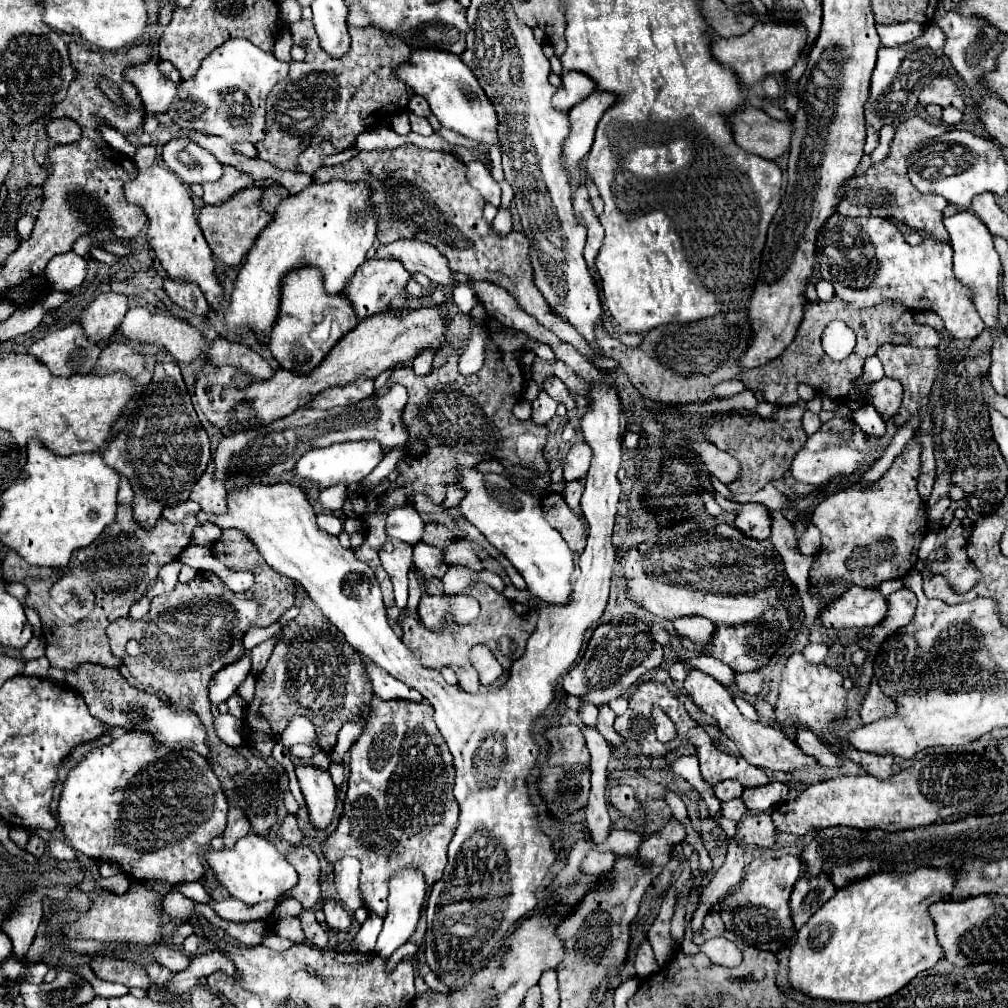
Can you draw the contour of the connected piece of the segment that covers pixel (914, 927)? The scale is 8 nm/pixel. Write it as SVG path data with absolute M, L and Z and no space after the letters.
M953 867L917 868L909 874L879 872L869 878L851 882L837 890L797 932L797 942L789 958L789 982L795 990L813 998L827 998L837 1002L875 1002L895 994L909 984L919 972L933 968L943 950L935 938L935 924L927 912L933 902L945 900L955 888L957 876Z

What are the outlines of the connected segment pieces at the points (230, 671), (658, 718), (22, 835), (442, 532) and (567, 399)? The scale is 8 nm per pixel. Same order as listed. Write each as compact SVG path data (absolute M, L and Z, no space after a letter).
M245 652L245 658L237 660L233 666L225 666L223 670L219 670L209 682L209 702L213 706L219 706L221 702L227 702L229 696L235 694L237 686L245 680L249 670L251 670L249 652Z
M653 706L651 708L653 712L653 718L655 718L655 732L657 732L657 740L659 742L669 742L677 736L677 728L675 724L669 720L669 716L659 708L659 706Z
M11 827L9 837L18 847L25 850L25 846L29 840L29 833L27 830Z
M431 522L425 526L425 536L423 536L423 542L431 544L431 546L437 546L437 548L445 548L449 542L457 540L457 534L453 530L449 530L447 526L443 524L437 524L437 522Z
M547 376L543 380L543 390L559 402L559 404L563 404L567 410L573 410L575 408L576 404L573 402L567 386L557 376Z

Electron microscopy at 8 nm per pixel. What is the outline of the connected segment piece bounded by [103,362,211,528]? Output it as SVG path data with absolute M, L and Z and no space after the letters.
M155 362L151 382L135 398L125 428L103 450L103 460L129 478L135 492L133 516L143 528L153 526L165 506L177 506L189 498L211 454L207 432L193 410L177 362Z

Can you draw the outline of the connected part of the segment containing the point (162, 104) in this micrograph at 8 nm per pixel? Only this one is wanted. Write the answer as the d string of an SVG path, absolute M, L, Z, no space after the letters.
M157 56L149 58L147 62L129 66L123 72L123 78L137 88L145 110L153 114L167 112L169 104L177 96L177 86L159 70Z

